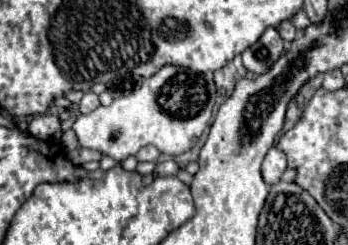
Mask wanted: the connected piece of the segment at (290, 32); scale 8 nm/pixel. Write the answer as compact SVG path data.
M291 19L283 21L283 23L277 27L277 31L279 31L279 35L281 35L285 41L291 41L291 39L297 37L297 29L295 29L295 25L293 25Z

